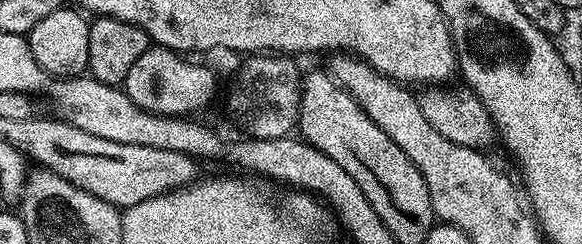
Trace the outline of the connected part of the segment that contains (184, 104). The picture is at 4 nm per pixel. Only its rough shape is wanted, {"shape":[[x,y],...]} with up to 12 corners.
{"shape":[[153,44],[122,89],[154,115],[188,117],[214,97],[213,71]]}

